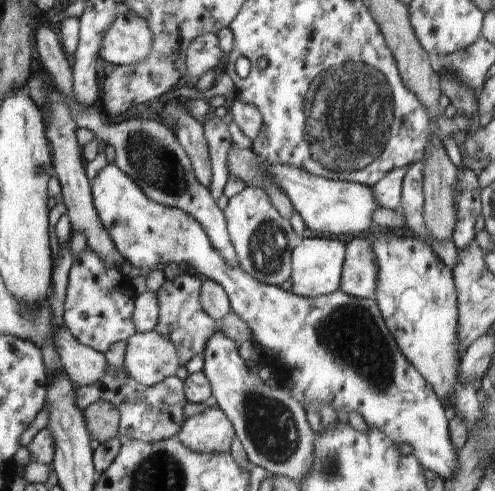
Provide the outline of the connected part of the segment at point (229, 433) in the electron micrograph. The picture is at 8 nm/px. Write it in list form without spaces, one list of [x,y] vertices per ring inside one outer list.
[[[218,406],[186,418],[177,433],[178,440],[197,453],[228,453],[235,436],[232,423]]]

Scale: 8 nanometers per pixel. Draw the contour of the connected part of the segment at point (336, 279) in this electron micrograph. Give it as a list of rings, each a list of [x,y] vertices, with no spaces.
[[[302,238],[291,254],[291,291],[298,296],[317,297],[339,289],[346,245],[336,238]]]

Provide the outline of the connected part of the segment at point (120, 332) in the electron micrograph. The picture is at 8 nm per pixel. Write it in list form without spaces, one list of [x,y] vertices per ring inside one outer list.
[[[88,246],[73,259],[63,307],[64,326],[82,345],[97,349],[99,353],[105,353],[115,342],[127,341],[137,331],[132,320],[135,298],[128,293],[119,267],[105,261]]]

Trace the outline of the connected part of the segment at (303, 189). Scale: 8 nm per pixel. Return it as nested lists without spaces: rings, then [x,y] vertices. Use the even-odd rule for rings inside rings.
[[[233,144],[229,150],[229,173],[241,178],[246,185],[264,188],[268,183],[278,185],[291,200],[293,209],[302,217],[304,224],[312,232],[322,234],[364,234],[373,222],[373,212],[378,206],[371,187],[352,181],[325,179],[311,175],[304,169],[283,164],[268,165],[251,148],[240,148]]]

